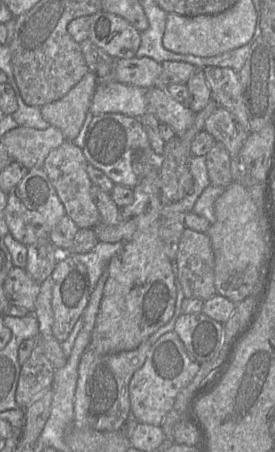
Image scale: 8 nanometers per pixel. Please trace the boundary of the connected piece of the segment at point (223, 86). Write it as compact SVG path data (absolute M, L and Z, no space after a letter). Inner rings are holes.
M205 66L202 70L210 88L211 99L219 107L235 115L244 131L250 133L238 72L228 67L216 66Z

